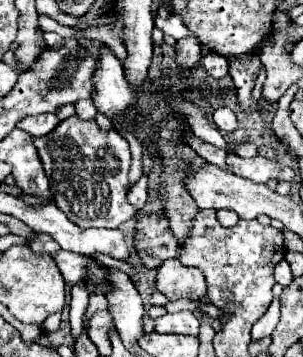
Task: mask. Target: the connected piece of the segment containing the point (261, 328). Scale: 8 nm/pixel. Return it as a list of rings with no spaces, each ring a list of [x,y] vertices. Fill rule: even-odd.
[[[276,285],[274,289],[276,289],[276,291],[274,291],[274,303],[272,303],[270,309],[266,311],[266,315],[262,315],[262,317],[254,323],[254,327],[252,327],[252,339],[268,337],[268,335],[274,331],[276,323],[278,323],[278,317],[280,317],[280,299],[278,299],[278,295],[280,295],[282,287]]]

